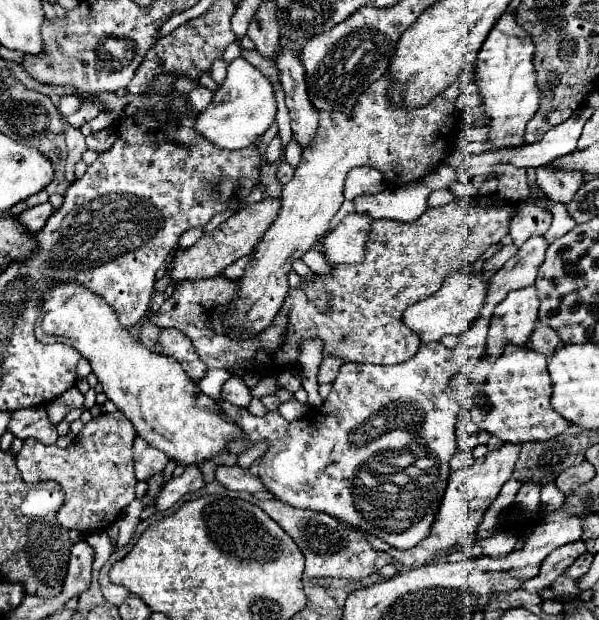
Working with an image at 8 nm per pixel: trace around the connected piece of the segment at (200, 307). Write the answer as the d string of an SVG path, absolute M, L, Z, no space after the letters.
M488 195L426 209L414 223L375 220L366 242L364 263L330 267L330 273L314 273L310 281L290 287L274 323L252 339L226 335L222 313L230 309L228 303L238 295L240 281L224 275L178 283L172 297L162 303L150 321L160 329L176 327L186 333L208 369L236 369L244 363L256 363L254 373L272 375L274 369L274 375L278 375L284 369L298 367L300 341L304 339L320 339L324 343L322 355L334 355L342 361L402 363L420 347L416 333L402 323L406 307L436 293L450 271L480 259L488 245L508 235L510 219L510 203Z

